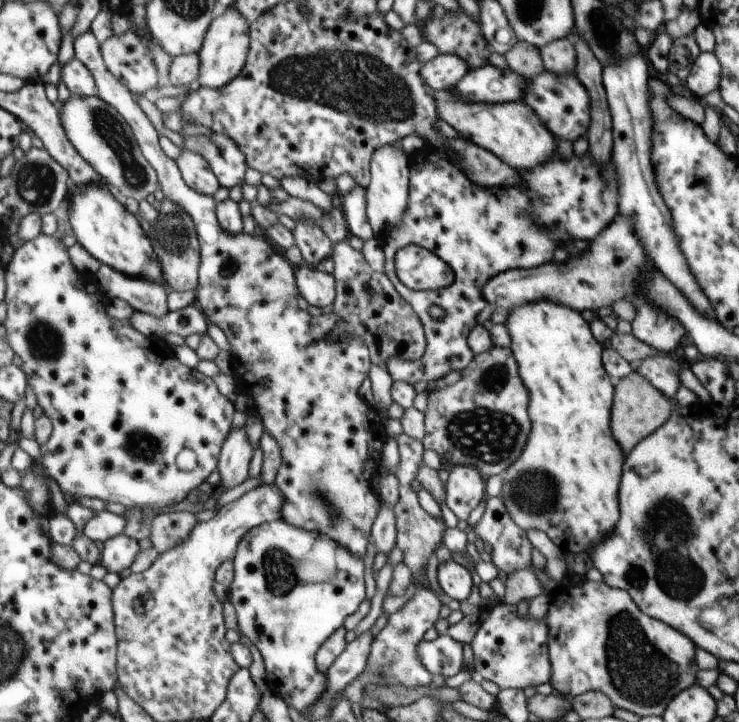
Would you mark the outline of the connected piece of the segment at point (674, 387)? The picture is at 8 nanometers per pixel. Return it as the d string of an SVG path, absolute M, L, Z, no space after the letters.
M668 354L642 360L637 370L638 374L650 379L660 391L668 394L668 398L674 398L681 385L680 371L682 371L682 367L679 362L673 360Z

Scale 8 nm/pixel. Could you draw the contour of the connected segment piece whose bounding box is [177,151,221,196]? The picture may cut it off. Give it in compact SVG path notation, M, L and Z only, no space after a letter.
M186 151L180 155L177 161L184 178L194 190L214 196L221 188L218 178L214 176L212 168L209 168L208 159L204 155Z

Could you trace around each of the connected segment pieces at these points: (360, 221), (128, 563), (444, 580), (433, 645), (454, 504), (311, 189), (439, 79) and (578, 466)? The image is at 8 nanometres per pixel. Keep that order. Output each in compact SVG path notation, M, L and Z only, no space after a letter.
M360 185L352 192L344 193L340 209L343 211L350 236L356 236L363 242L375 238L366 216L366 189Z
M121 534L116 538L107 540L102 548L104 554L102 565L109 572L114 572L118 575L122 574L124 570L132 568L143 551L138 540L127 534Z
M452 558L439 564L437 581L440 588L454 600L462 602L472 594L472 578L468 570Z
M439 635L432 641L424 640L419 645L418 653L432 676L448 678L462 668L462 644L448 635Z
M454 466L449 469L449 478L445 483L444 502L460 520L468 520L468 514L484 498L484 480L477 468Z
M302 175L280 179L280 188L284 189L290 197L308 200L314 206L322 208L324 212L330 212L333 208L332 197L323 192L317 183L309 181Z
M440 53L434 60L424 63L421 75L424 83L436 91L456 86L468 72L470 66L460 56Z
M548 300L518 306L508 314L505 324L512 338L510 348L520 358L520 378L532 390L532 422L536 422L536 430L531 430L523 456L503 474L504 486L499 496L505 499L504 506L520 527L525 531L544 531L563 554L591 551L620 518L616 494L624 460L623 447L618 446L610 430L615 383L606 368L602 368L602 346L580 312Z

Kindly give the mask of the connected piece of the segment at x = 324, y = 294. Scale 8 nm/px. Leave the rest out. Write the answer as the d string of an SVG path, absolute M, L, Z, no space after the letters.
M304 264L299 268L298 285L308 304L318 308L330 306L338 296L338 288L334 288L334 278L328 268Z

